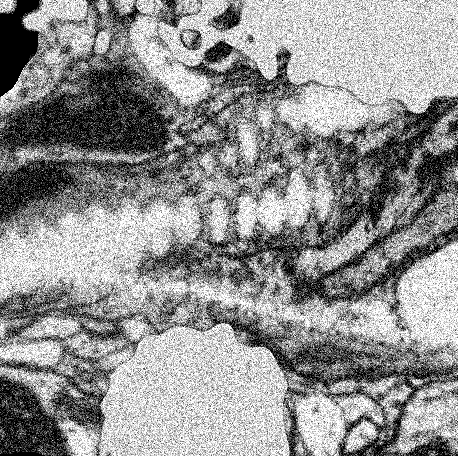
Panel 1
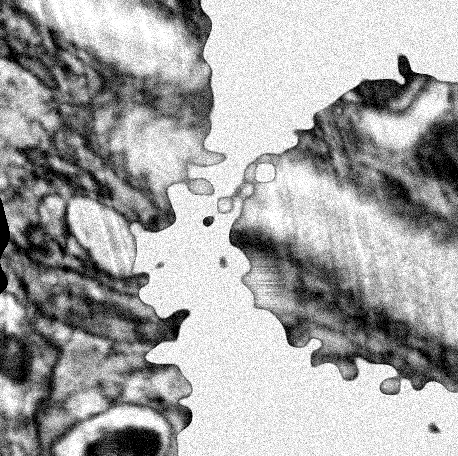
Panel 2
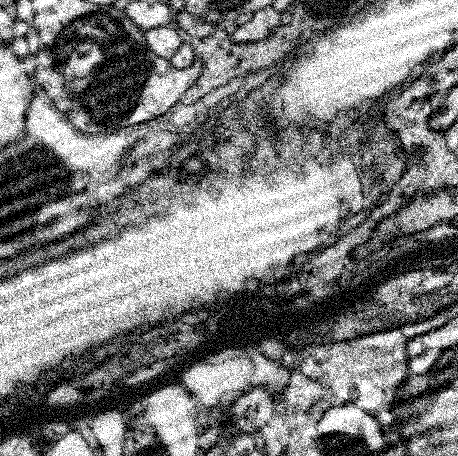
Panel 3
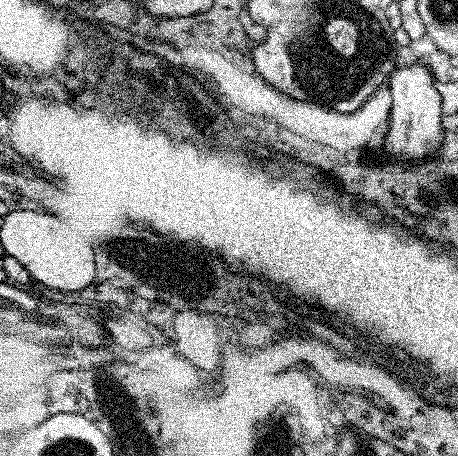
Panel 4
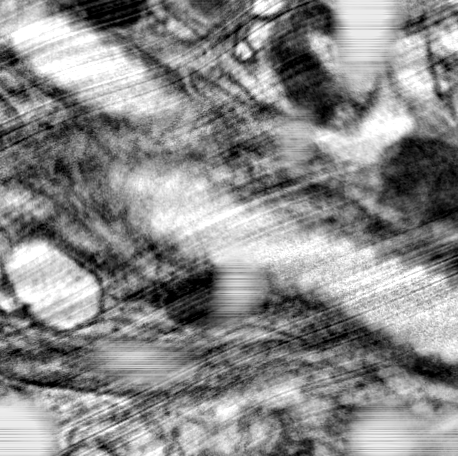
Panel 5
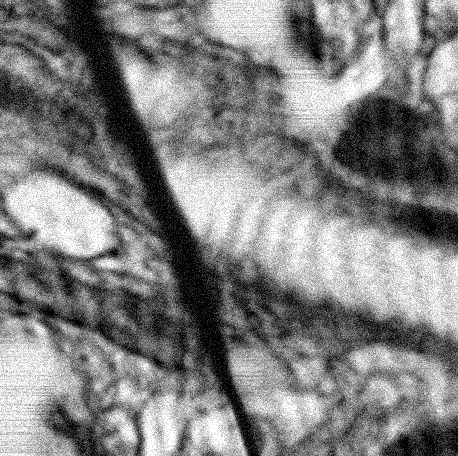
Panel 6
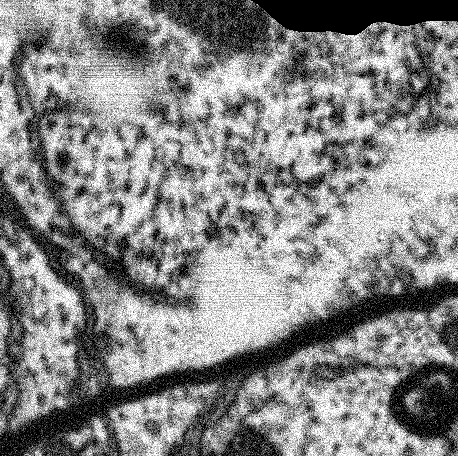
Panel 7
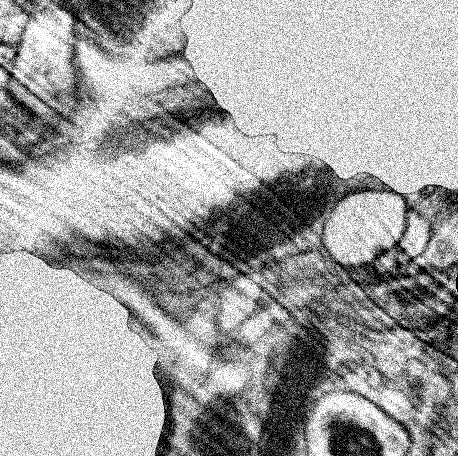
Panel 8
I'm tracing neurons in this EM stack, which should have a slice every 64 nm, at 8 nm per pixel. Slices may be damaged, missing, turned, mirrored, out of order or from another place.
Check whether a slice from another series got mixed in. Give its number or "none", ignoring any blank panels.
7

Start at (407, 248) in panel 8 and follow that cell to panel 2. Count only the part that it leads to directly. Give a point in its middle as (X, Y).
(52, 211)

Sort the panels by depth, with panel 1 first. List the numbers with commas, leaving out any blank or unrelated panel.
1, 6, 5, 3, 2, 4, 8

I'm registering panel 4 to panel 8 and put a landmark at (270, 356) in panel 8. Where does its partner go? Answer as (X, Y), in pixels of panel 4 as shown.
(157, 401)

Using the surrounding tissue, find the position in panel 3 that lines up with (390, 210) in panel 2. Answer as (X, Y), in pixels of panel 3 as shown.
(109, 234)

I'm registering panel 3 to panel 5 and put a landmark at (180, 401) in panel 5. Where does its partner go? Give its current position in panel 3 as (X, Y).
(253, 370)

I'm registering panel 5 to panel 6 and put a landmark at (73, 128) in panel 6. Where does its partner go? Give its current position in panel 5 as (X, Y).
(50, 174)

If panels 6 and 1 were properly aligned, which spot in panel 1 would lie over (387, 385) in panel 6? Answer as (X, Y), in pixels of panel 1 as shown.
(35, 344)

